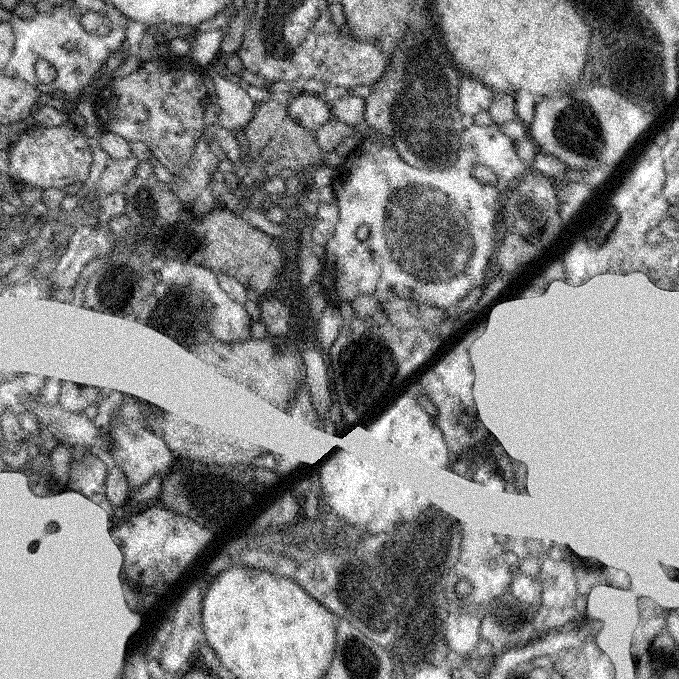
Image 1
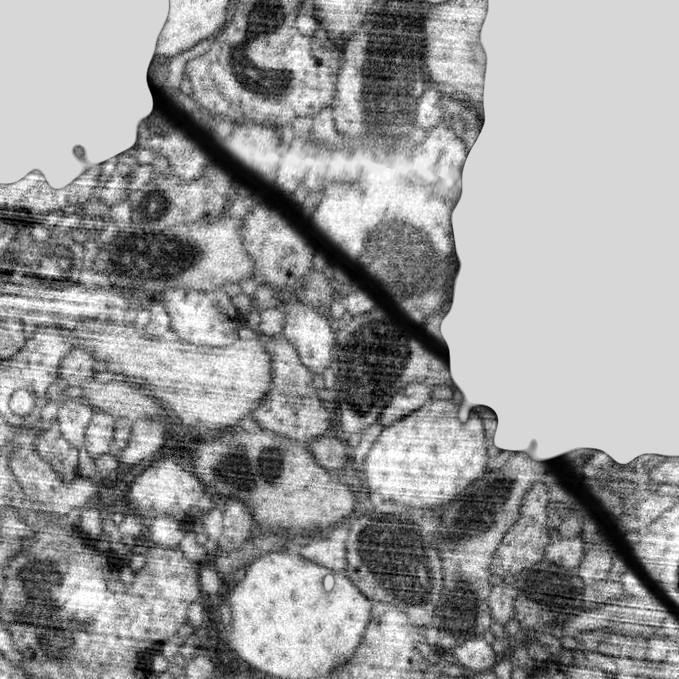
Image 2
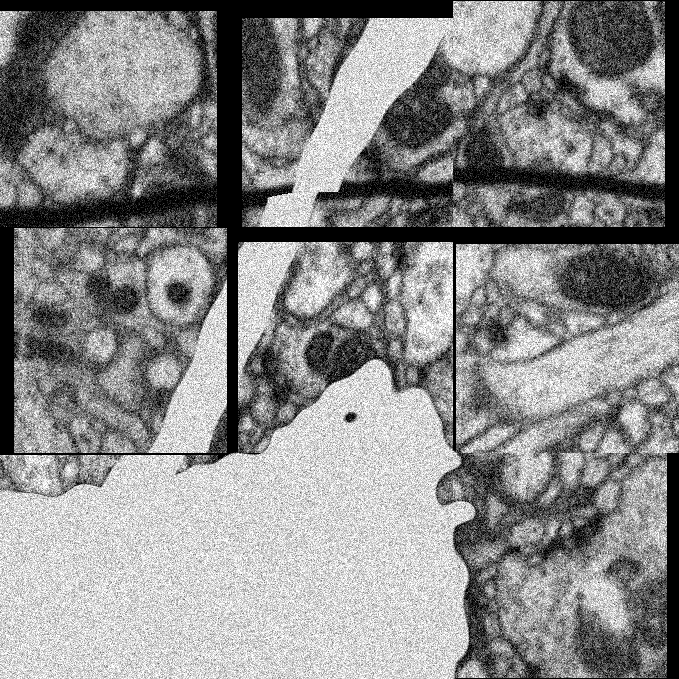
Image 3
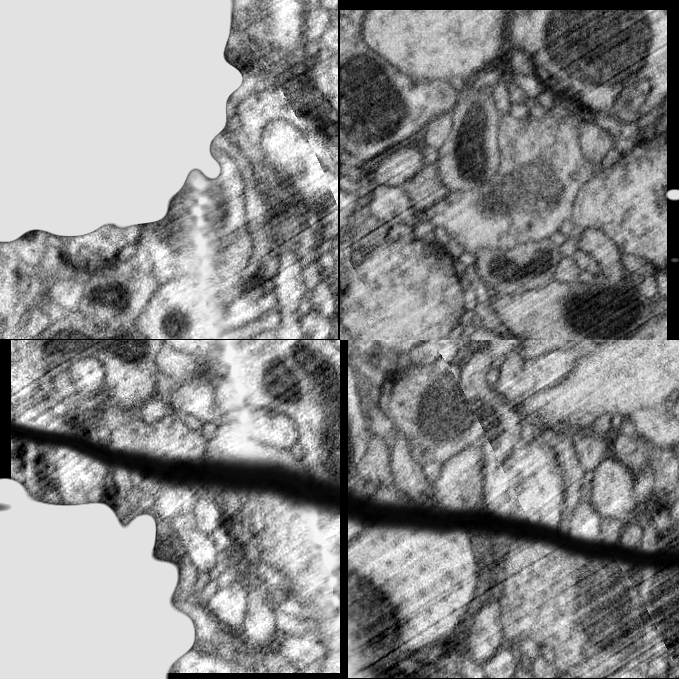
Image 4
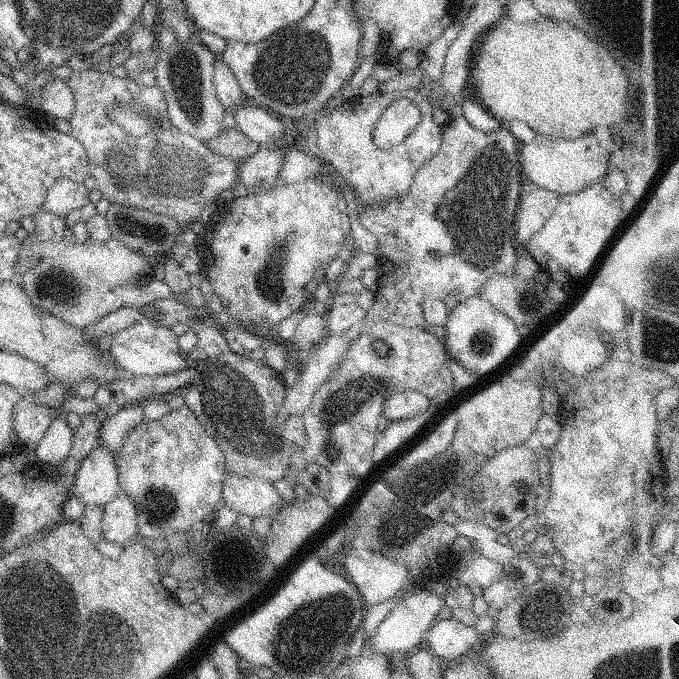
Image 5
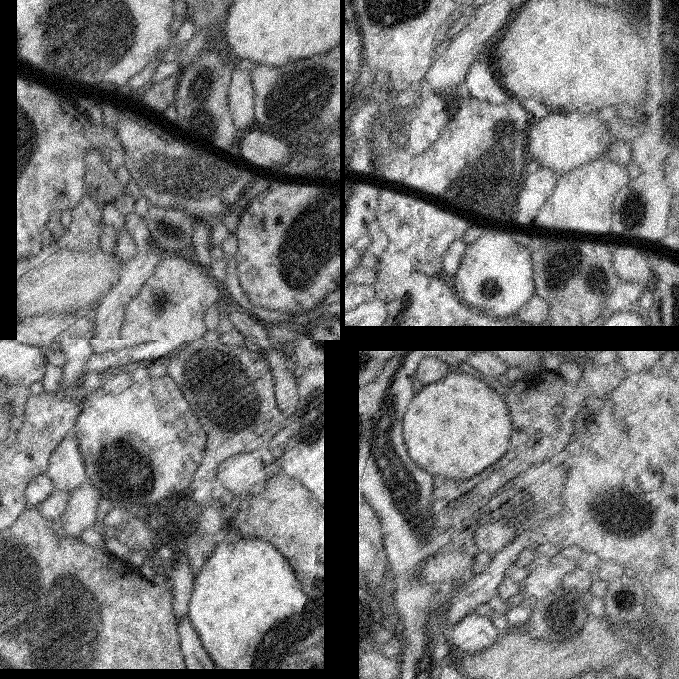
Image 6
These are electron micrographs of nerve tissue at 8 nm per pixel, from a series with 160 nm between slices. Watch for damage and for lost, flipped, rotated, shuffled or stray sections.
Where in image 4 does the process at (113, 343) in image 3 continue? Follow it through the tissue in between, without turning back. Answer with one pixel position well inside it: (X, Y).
(87, 375)

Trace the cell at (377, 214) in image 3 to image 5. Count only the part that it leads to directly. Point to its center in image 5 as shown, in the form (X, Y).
(340, 423)

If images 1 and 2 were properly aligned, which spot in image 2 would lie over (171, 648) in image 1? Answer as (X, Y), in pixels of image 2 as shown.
(208, 648)

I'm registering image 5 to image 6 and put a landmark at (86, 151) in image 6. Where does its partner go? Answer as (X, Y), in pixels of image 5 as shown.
(51, 157)

